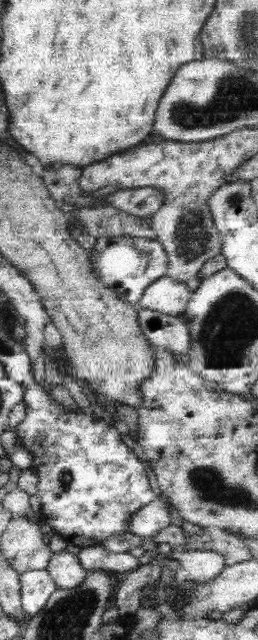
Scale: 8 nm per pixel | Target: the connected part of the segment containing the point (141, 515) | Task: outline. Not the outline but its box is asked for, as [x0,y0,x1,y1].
[126,496,171,538]

